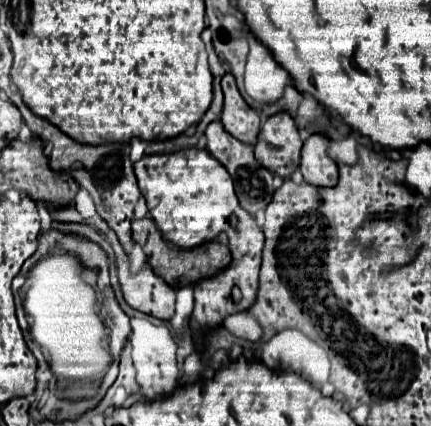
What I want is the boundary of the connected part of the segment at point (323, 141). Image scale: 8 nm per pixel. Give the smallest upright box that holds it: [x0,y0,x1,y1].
[301,133,337,185]

